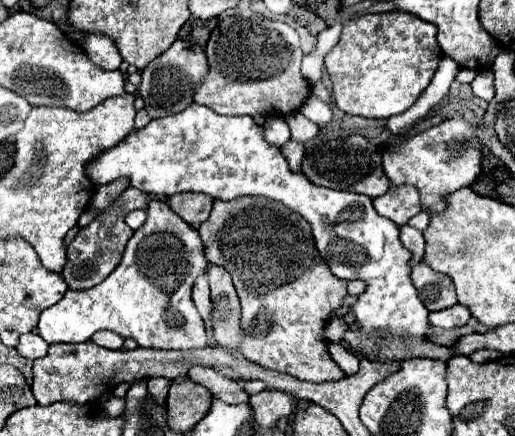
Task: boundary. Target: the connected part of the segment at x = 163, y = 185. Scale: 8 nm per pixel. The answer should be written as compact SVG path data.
M192 102L186 110L152 120L146 128L132 132L126 136L116 148L110 148L108 152L102 152L96 156L92 164L88 164L88 178L102 186L116 178L126 176L130 180L130 186L154 194L158 198L170 198L180 192L204 192L212 196L214 200L232 200L242 196L264 196L276 202L282 202L292 212L298 212L302 218L308 220L312 226L314 242L332 270L334 276L346 278L346 280L362 280L366 282L366 290L358 296L350 312L354 314L354 326L356 330L368 334L368 336L380 336L380 332L388 332L396 338L426 338L428 330L428 308L418 298L418 292L410 278L410 250L406 250L400 242L400 230L392 220L384 220L372 206L372 198L356 194L356 192L342 192L342 190L330 190L316 184L310 184L310 180L304 174L294 174L282 156L280 148L270 146L264 140L262 126L258 126L252 116L220 116L212 108L200 106Z

